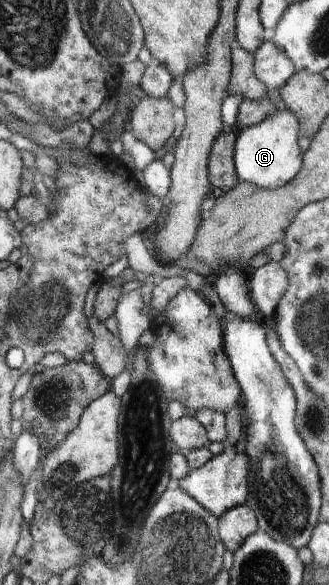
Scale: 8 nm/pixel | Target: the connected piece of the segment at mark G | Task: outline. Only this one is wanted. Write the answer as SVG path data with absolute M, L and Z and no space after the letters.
M278 109L270 113L261 123L237 129L237 139L234 145L234 164L241 182L256 185L261 189L275 189L285 185L291 178L294 178L302 168L302 152L297 140L300 133L298 117L289 109Z

